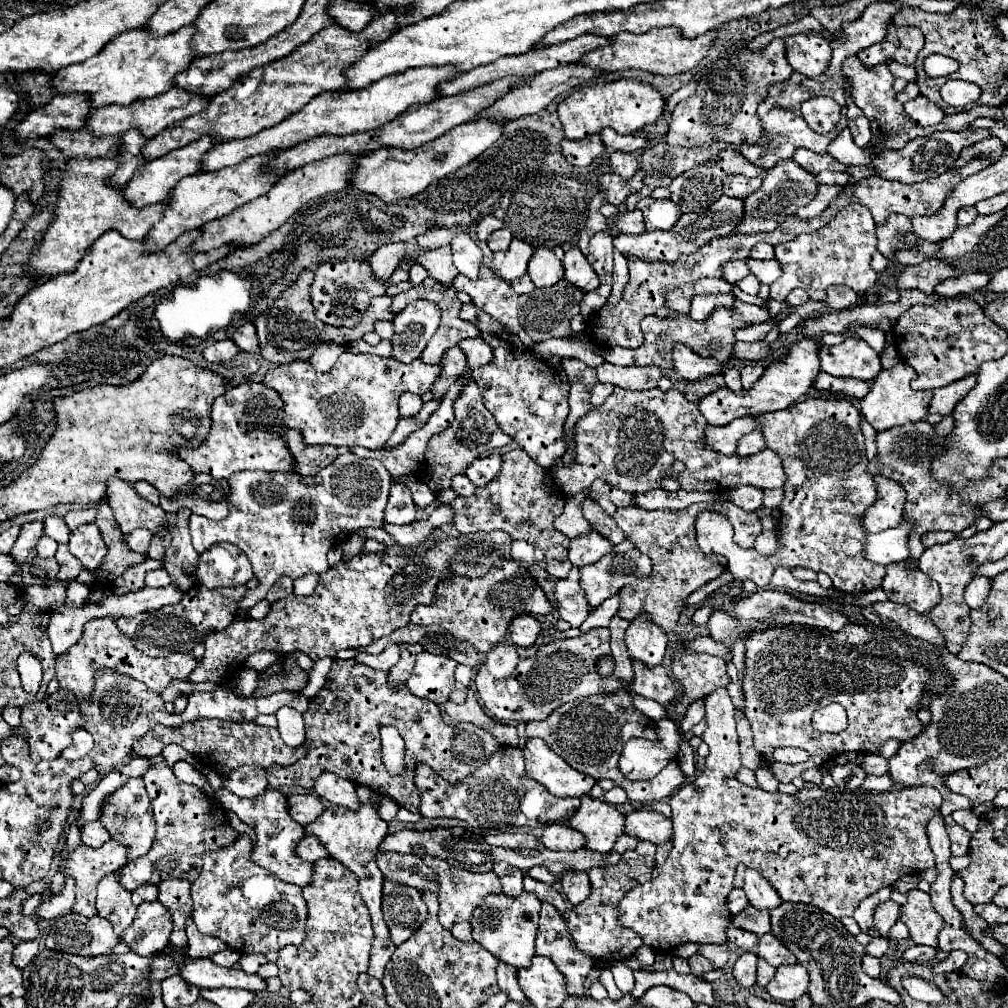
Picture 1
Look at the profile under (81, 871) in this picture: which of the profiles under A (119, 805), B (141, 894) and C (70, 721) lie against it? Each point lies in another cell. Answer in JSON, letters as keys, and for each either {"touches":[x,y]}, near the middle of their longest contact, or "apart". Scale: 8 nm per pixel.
{"A":{"touches":[125,845]},"B":"apart","C":"apart"}

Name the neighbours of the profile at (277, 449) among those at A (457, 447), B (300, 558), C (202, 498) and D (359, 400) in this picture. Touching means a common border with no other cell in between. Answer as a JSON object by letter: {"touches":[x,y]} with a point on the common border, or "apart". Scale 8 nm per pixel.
{"A":"apart","B":{"touches":[261,471]},"C":{"touches":[212,475]},"D":{"touches":[281,401]}}

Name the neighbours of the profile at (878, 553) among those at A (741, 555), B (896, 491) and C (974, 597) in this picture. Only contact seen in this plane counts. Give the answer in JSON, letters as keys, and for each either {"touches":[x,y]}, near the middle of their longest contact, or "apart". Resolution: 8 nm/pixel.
{"A":{"touches":[869,558]},"B":{"touches":[887,528]},"C":"apart"}

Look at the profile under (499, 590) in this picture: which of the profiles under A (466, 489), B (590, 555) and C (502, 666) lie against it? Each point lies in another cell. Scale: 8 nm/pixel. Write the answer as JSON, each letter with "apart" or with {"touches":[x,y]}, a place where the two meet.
{"A":"apart","B":"apart","C":{"touches":[496,645]}}

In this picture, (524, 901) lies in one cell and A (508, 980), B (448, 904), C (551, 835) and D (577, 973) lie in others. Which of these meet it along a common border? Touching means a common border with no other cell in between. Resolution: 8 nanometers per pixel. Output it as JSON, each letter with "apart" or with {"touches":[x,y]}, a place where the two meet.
{"A":{"touches":[508,963]},"B":{"touches":[482,903]},"C":"apart","D":{"touches":[537,928]}}

